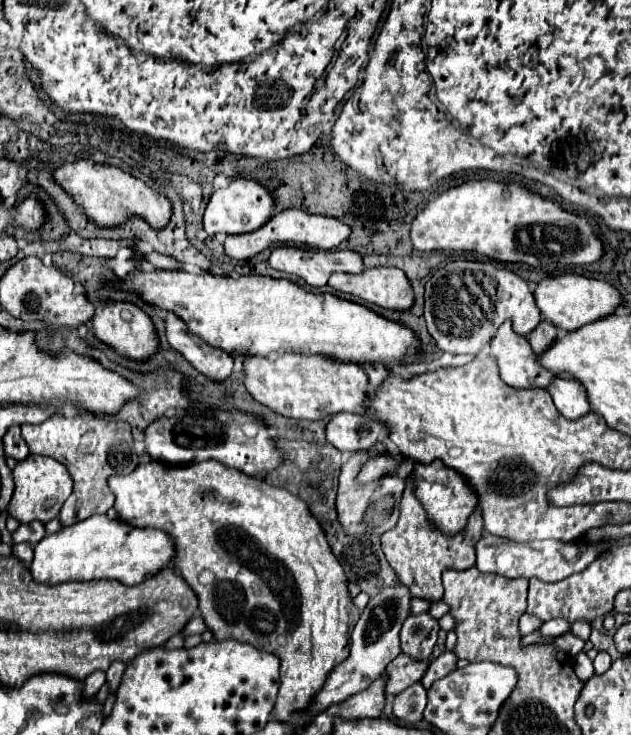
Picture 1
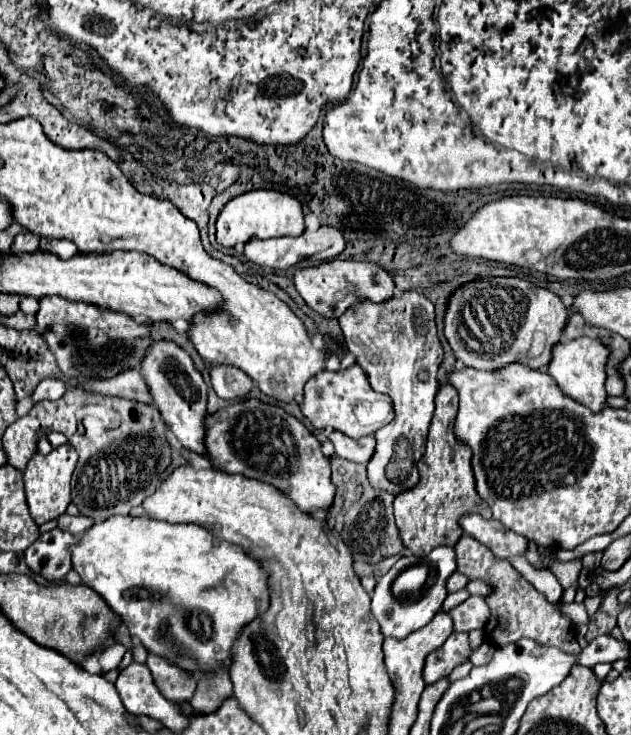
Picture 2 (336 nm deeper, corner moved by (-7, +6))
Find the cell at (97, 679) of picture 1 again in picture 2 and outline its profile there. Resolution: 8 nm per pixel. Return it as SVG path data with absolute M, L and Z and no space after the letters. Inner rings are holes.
M114 642L112 648L106 648L106 650L100 654L100 668L102 668L102 672L114 670L114 668L120 664L124 652L126 652L126 648L124 648L122 644L118 644L118 642Z

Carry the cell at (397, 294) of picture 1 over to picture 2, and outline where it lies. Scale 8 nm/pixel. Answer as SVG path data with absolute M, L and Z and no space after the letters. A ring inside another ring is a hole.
M416 290L402 292L388 302L364 302L348 308L340 318L340 328L346 338L348 350L356 356L358 364L370 378L376 392L384 392L394 402L396 418L380 428L376 438L376 452L368 462L368 482L374 490L384 490L390 494L402 494L418 484L416 462L424 454L426 434L434 412L434 396L438 392L438 366L442 362L442 346L434 324L434 304ZM398 440L410 444L410 462L394 464L394 452ZM402 464L406 468L402 468ZM412 464L412 468L408 468Z

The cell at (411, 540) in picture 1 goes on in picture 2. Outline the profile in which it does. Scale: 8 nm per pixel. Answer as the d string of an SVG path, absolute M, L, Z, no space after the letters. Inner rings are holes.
M440 386L436 394L436 410L428 432L426 452L418 462L420 482L396 496L394 500L394 516L400 530L400 538L404 546L414 554L428 554L436 546L456 546L460 536L460 518L464 514L480 514L482 518L492 518L488 506L476 494L476 482L470 466L470 450L460 446L454 436L454 420L458 414L458 392L454 386Z

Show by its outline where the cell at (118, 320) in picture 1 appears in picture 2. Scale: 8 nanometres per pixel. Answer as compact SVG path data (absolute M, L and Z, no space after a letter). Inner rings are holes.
M156 340L140 362L140 374L150 388L154 406L160 410L164 422L188 450L204 454L204 418L206 418L206 384L202 374L194 368L190 356L172 340Z

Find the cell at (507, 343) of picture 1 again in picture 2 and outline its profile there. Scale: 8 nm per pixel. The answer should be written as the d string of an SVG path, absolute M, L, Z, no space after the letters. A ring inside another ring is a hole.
M576 338L572 342L558 342L556 348L552 348L552 358L550 358L546 372L548 372L548 376L552 376L556 380L556 384L560 386L560 390L566 396L570 396L572 400L598 412L606 406L604 364L606 364L608 352L610 350L600 340L592 340L592 338Z

